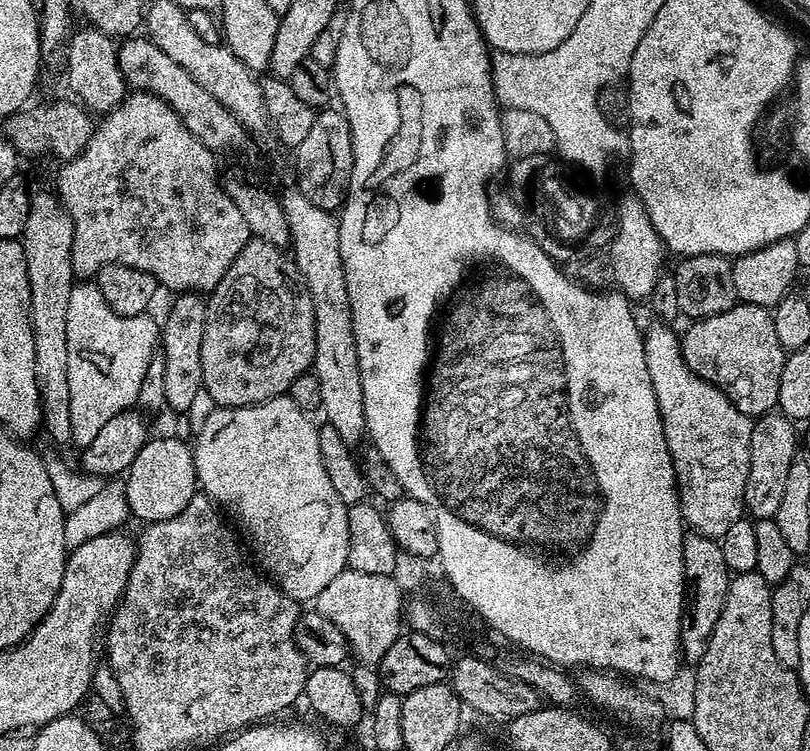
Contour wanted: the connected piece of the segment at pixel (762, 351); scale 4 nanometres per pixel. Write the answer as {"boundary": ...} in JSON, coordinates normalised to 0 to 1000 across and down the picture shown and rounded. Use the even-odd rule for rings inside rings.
{"boundary":[[[910,403],[901,413],[896,413],[891,418],[881,418],[873,421],[870,426],[854,426],[851,437],[842,442],[840,447],[840,465],[844,473],[847,487],[852,487],[852,493],[857,493],[857,498],[862,498],[862,503],[867,503],[872,509],[877,509],[884,517],[891,519],[891,525],[896,525],[896,530],[901,530],[901,535],[906,535],[906,541],[911,541],[911,546],[916,546],[916,551],[937,557],[951,547],[954,547],[960,539],[960,514],[965,509],[965,493],[968,491],[968,481],[970,470],[965,455],[960,455],[960,445],[956,445],[956,429],[953,427],[953,415],[941,407],[931,407],[930,405]]]}

